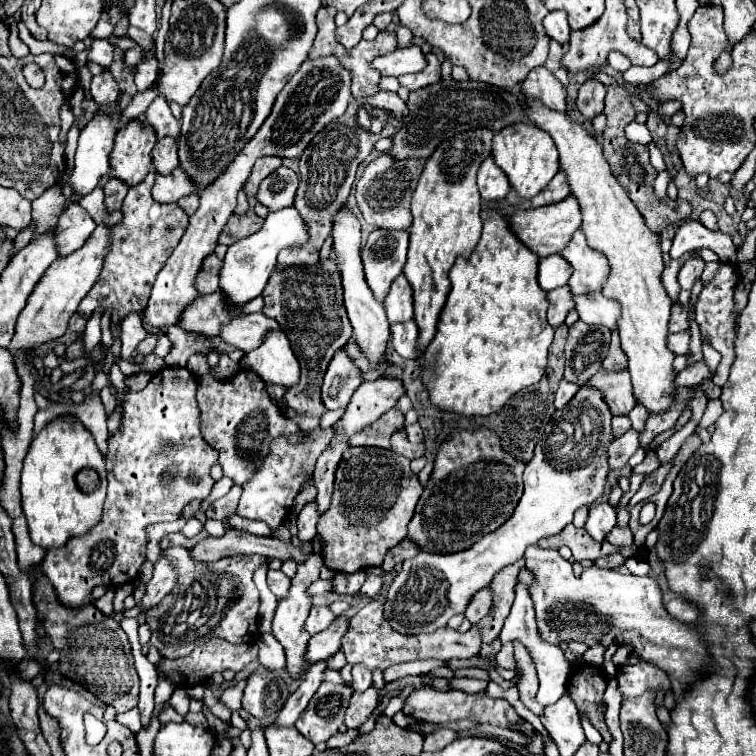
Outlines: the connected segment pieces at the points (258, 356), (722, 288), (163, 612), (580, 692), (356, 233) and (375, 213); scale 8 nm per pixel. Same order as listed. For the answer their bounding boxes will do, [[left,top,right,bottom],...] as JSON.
[[242,331,300,387],[694,263,740,387],[146,547,268,659],[568,663,612,743],[332,211,390,365],[356,155,424,229]]

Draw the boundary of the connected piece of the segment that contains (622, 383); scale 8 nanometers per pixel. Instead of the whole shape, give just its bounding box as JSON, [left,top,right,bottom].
[588,369,636,415]

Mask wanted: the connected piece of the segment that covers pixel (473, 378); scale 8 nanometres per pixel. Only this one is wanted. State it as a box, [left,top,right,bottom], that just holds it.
[420,211,554,417]

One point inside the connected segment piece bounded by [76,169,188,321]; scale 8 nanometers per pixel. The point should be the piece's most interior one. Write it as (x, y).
(133, 261)

